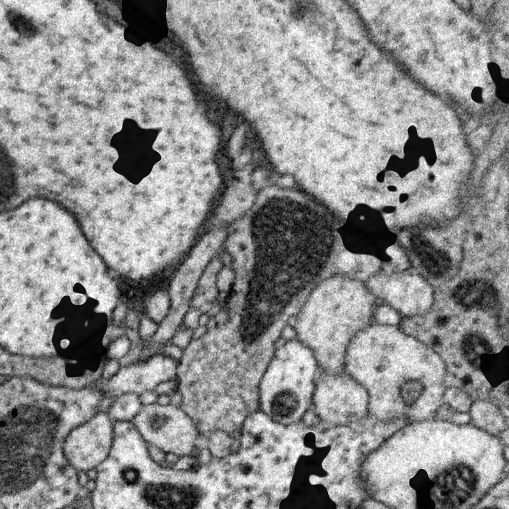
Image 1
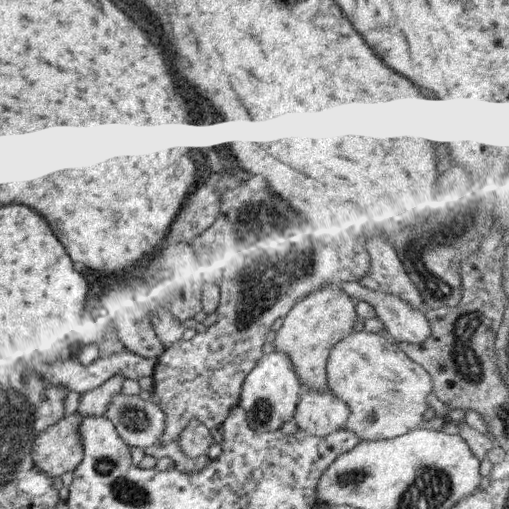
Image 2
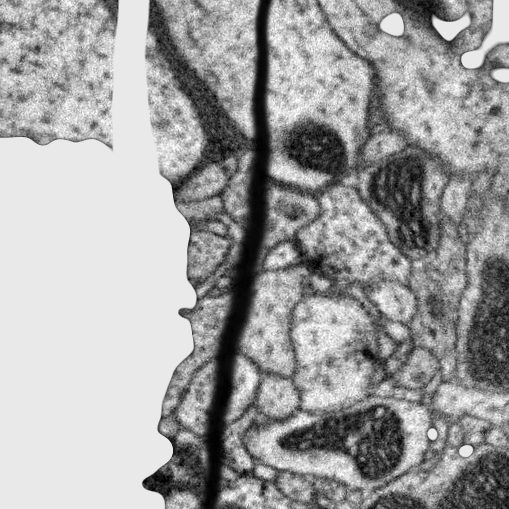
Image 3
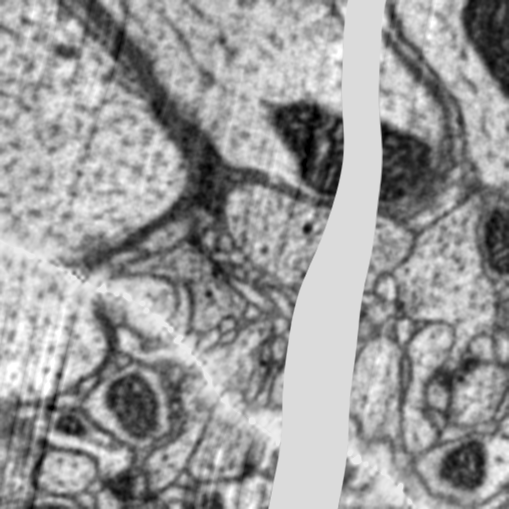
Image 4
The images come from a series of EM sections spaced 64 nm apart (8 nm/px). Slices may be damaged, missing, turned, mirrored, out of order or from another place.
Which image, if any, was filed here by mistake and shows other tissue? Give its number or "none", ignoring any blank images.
none

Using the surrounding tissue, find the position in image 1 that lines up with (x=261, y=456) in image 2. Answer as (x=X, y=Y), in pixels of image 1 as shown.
(x=286, y=457)

